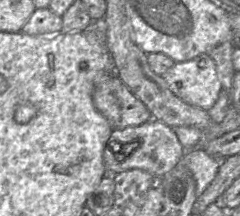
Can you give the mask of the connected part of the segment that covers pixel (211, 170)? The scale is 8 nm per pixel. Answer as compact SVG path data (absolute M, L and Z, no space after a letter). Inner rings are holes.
M204 149L185 153L182 163L191 171L196 182L196 198L211 184L219 169L220 161L207 154Z

